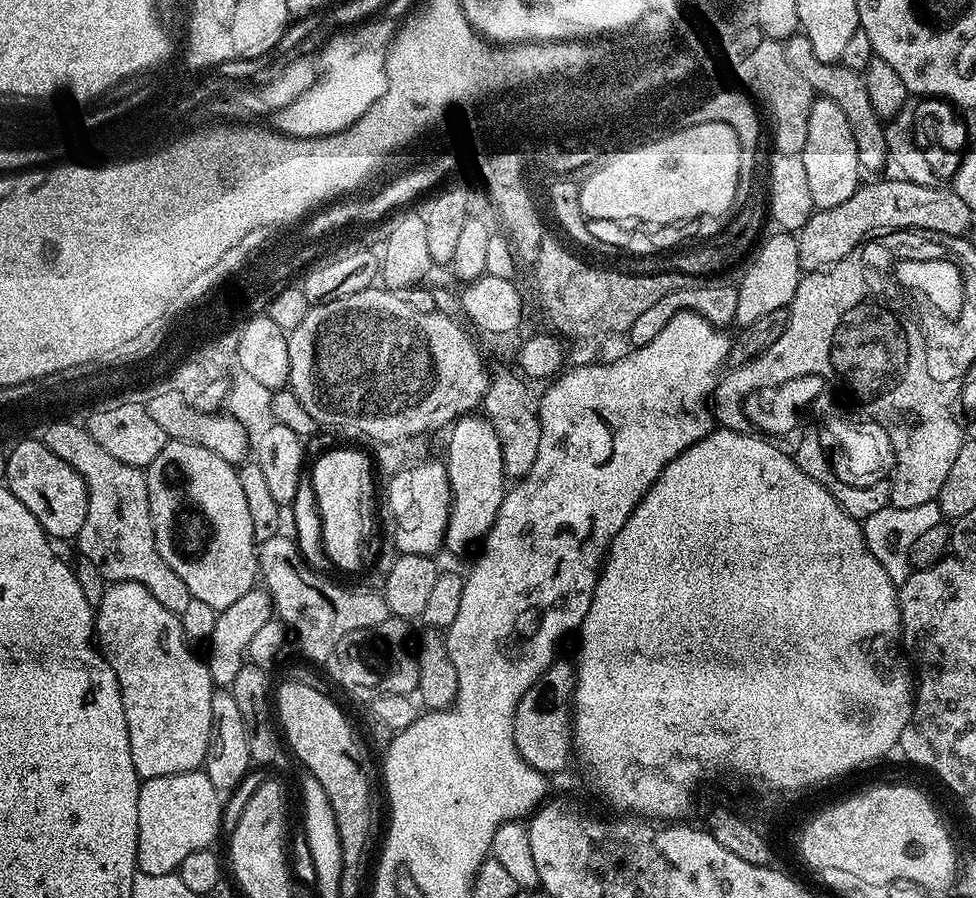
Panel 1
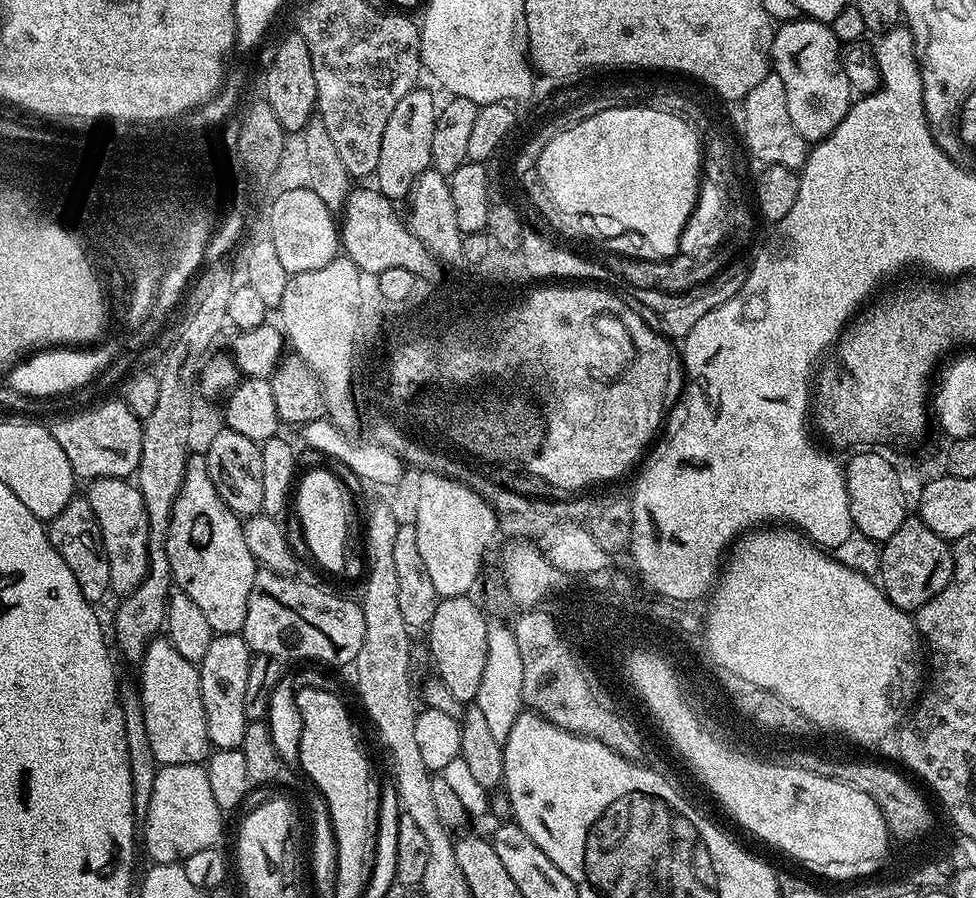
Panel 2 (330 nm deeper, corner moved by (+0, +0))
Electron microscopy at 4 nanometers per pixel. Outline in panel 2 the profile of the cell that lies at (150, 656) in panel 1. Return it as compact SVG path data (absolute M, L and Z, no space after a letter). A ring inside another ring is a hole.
M157 638L148 645L138 668L138 687L141 708L145 712L147 737L158 764L204 764L210 755L210 745L206 710L202 706L199 667L182 658L167 638Z

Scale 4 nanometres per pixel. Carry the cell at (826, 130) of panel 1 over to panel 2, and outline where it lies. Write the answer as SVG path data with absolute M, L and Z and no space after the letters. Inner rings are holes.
M797 18L783 21L772 33L771 67L782 78L782 86L786 86L786 106L790 109L790 122L794 122L794 130L802 134L809 142L825 140L833 130L846 118L854 103L854 93L846 78L846 70L842 70L842 45L832 33L831 27L822 20Z

